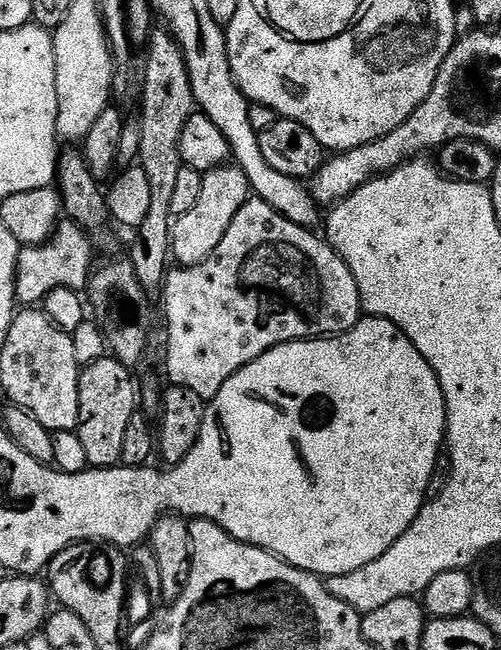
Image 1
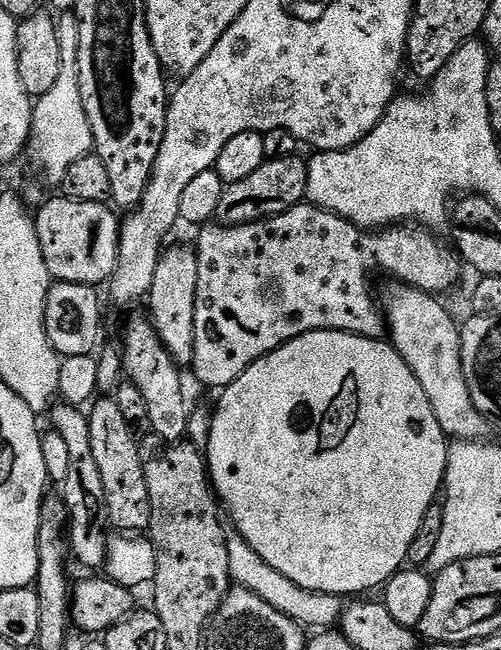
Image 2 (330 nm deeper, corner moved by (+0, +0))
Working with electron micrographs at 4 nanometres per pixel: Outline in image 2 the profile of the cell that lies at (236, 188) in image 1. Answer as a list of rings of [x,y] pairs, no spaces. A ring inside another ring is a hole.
[[[195,247],[172,248],[163,253],[158,262],[158,270],[154,270],[152,290],[146,297],[147,311],[150,313],[152,325],[156,328],[158,338],[164,349],[172,355],[172,359],[181,366],[191,365],[196,351],[194,350],[194,310],[196,309],[196,291],[198,290],[198,258]]]

